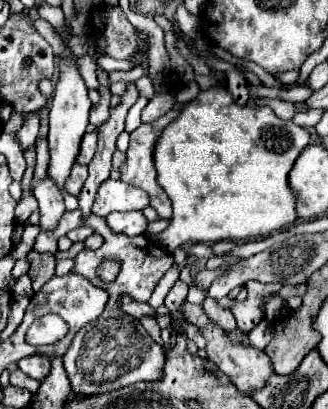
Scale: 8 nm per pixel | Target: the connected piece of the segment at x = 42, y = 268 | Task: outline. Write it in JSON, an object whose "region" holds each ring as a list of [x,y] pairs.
{"region":[[[30,250],[26,258],[30,262],[28,276],[32,278],[32,288],[34,292],[38,292],[52,276],[55,276],[56,259],[50,252],[40,254],[36,250]]]}

